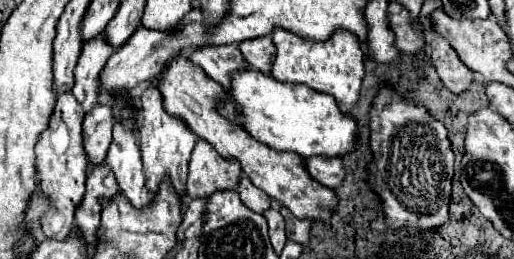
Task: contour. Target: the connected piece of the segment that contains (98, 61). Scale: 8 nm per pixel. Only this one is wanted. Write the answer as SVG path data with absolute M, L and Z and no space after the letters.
M105 35L93 37L85 41L79 63L75 67L75 85L73 95L83 105L83 111L89 113L97 105L97 89L99 89L99 73L105 67L109 55L113 53L113 47L105 43Z

